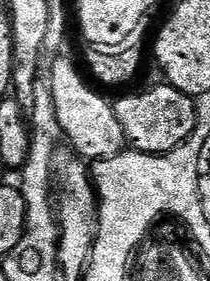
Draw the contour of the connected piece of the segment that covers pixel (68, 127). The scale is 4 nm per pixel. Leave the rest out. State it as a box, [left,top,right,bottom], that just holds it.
[53,58,128,162]

